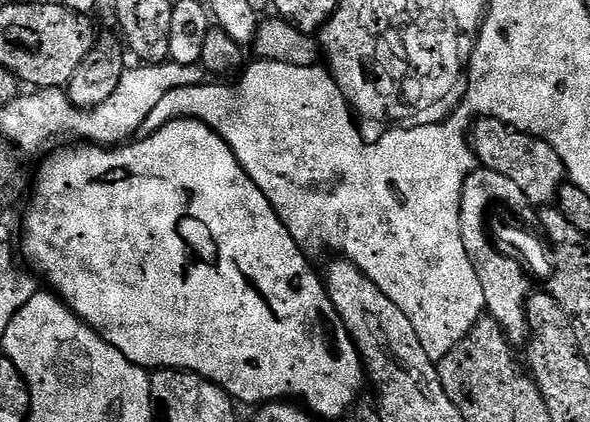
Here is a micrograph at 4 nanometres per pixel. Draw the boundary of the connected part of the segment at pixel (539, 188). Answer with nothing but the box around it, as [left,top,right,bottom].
[469,117,567,207]

